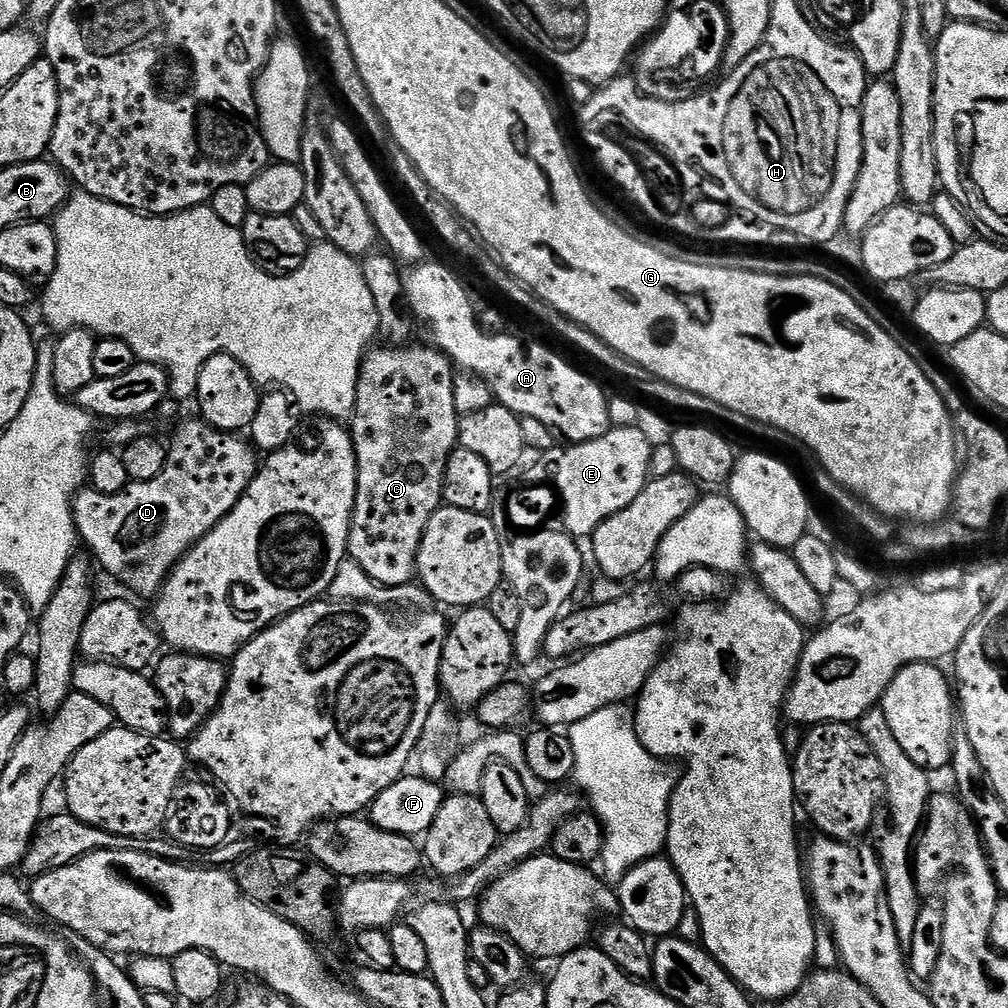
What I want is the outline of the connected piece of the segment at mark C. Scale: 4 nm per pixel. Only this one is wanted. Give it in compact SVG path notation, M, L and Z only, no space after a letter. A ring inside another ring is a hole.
M412 344L409 348L369 347L360 363L356 405L350 417L356 451L356 501L348 535L348 556L374 582L385 588L403 588L416 576L416 555L424 527L442 506L444 467L458 446L460 416L454 406L454 365L439 348Z

